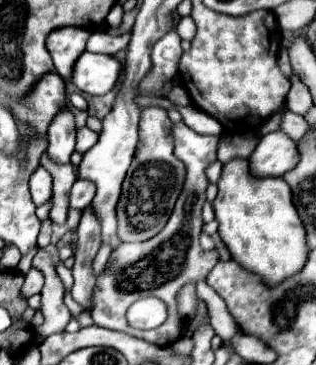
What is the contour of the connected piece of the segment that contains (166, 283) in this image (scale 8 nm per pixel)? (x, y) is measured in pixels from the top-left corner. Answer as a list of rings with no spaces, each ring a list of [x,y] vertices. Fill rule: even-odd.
[[[175,123],[173,125],[173,139],[175,139],[175,157],[185,163],[187,175],[183,183],[183,191],[177,199],[177,211],[173,209],[173,215],[169,223],[163,227],[161,233],[157,233],[153,239],[143,241],[143,243],[123,243],[119,245],[109,259],[109,265],[105,267],[103,273],[97,275],[97,285],[91,297],[91,317],[95,325],[105,327],[105,329],[115,329],[129,333],[133,337],[141,337],[145,341],[153,341],[157,345],[171,345],[179,337],[179,329],[183,319],[177,313],[175,305],[175,295],[177,291],[187,283],[187,281],[201,281],[207,277],[207,273],[213,269],[213,265],[219,261],[215,251],[201,253],[199,247],[199,233],[203,227],[201,219],[201,207],[205,203],[205,191],[209,185],[209,179],[205,175],[205,169],[217,161],[217,145],[219,137],[201,137],[195,131],[191,131],[185,123]],[[141,297],[157,297],[165,301],[167,305],[167,321],[149,331],[139,331],[129,327],[127,323],[127,309]]]

